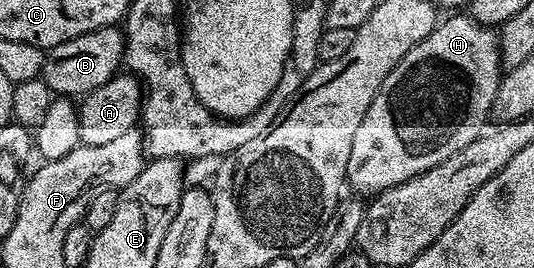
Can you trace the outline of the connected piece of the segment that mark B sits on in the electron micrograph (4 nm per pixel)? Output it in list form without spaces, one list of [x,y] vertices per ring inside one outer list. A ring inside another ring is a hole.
[[[114,25],[85,32],[85,36],[77,36],[73,40],[65,40],[65,44],[52,46],[43,59],[41,82],[44,82],[55,96],[82,96],[93,92],[120,73],[124,65],[124,41],[124,31]]]

